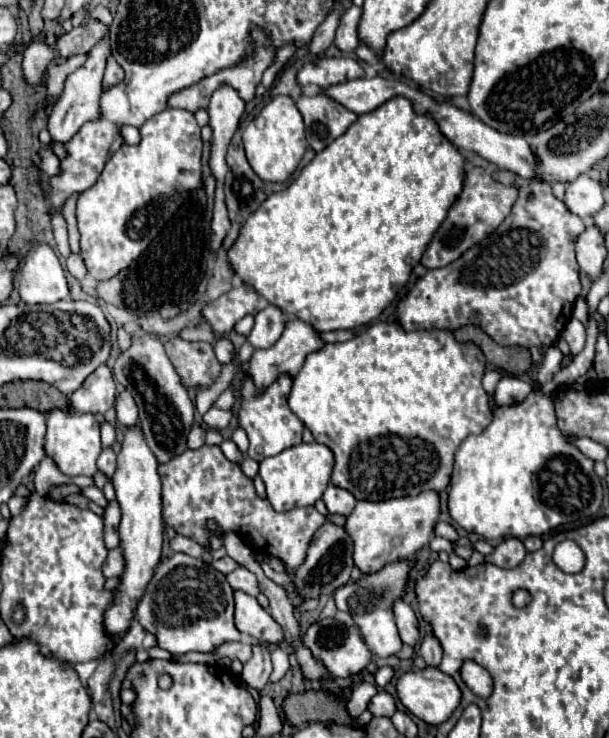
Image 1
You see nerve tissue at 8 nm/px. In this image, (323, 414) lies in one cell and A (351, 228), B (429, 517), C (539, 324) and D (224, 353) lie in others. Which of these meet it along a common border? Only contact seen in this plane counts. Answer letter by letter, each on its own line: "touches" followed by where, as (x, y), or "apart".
A: touches (367, 325)
B: touches (397, 498)
C: touches (422, 329)
D: apart

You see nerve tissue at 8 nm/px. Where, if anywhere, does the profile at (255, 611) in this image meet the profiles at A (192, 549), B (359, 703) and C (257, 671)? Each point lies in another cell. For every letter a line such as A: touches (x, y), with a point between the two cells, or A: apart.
A: apart
B: apart
C: touches (258, 642)

